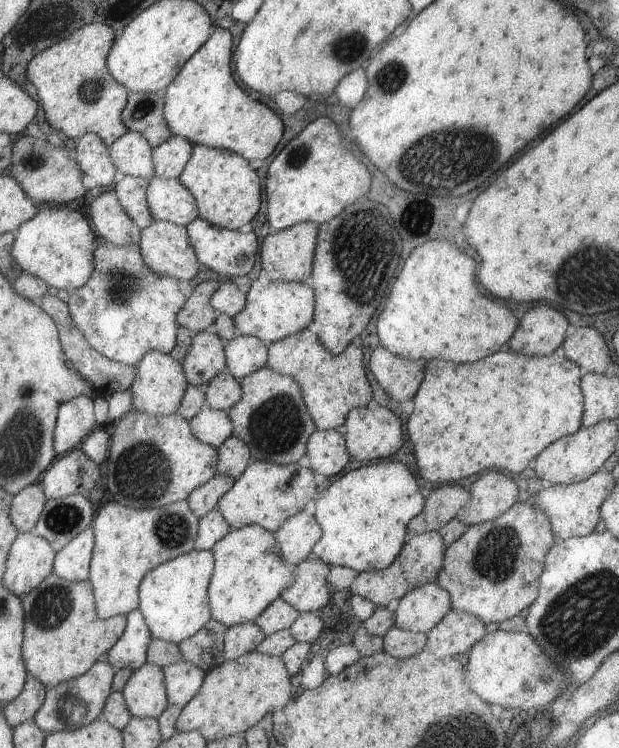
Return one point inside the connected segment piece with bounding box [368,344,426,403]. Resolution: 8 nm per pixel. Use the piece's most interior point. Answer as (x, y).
(399, 378)

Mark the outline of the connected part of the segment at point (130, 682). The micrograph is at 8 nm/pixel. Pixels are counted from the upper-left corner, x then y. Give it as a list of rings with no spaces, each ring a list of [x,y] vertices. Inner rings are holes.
[[[147,662],[132,671],[121,694],[131,717],[156,719],[169,704],[162,669]]]

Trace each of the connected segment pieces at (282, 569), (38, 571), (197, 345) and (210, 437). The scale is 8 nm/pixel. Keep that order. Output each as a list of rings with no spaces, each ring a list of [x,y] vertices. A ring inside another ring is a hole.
[[[259,525],[231,529],[211,552],[214,567],[206,592],[210,618],[226,627],[253,621],[285,587],[293,584],[291,566],[284,561],[275,535]]]
[[[17,533],[8,550],[8,557],[5,559],[5,572],[1,584],[9,589],[9,592],[19,596],[27,594],[33,590],[49,573],[52,572],[52,560],[54,559],[54,550],[51,545],[37,535],[27,533]]]
[[[201,331],[192,335],[180,364],[189,385],[208,384],[216,374],[227,371],[224,344],[213,333]]]
[[[202,408],[188,420],[191,434],[202,443],[216,449],[227,437],[232,436],[232,424],[226,411]]]

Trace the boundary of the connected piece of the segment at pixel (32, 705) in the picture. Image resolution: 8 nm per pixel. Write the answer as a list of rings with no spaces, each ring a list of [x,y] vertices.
[[[27,674],[21,692],[12,701],[1,705],[7,724],[14,729],[22,722],[31,721],[44,701],[45,691],[35,677]]]

